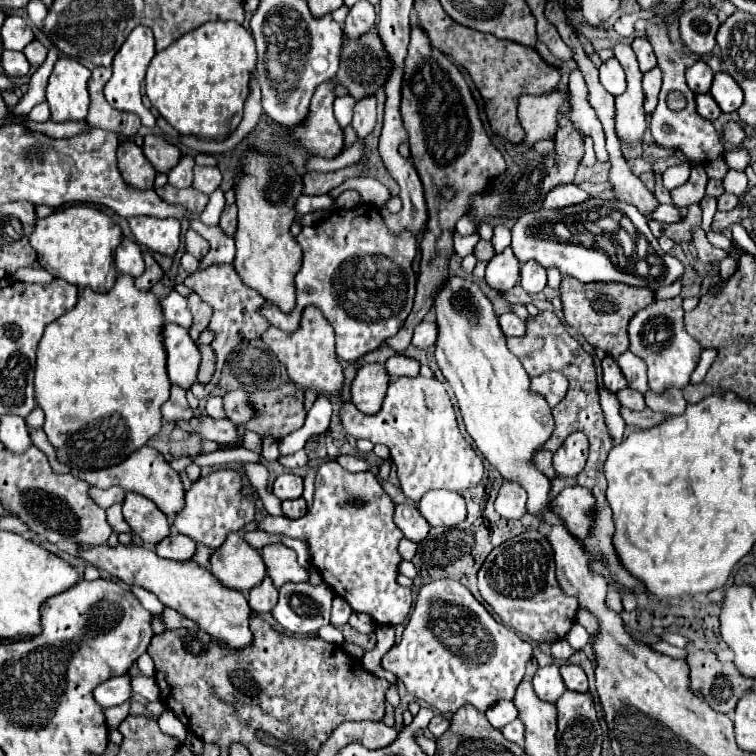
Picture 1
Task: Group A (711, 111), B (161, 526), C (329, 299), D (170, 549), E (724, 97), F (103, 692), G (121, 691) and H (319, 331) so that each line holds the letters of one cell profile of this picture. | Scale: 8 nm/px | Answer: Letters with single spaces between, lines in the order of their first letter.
A
B
C
D
E
F G
H

